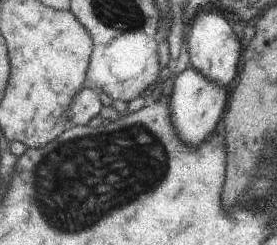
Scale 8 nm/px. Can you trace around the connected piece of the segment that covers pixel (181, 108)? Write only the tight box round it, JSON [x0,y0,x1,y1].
[168,68,226,145]

